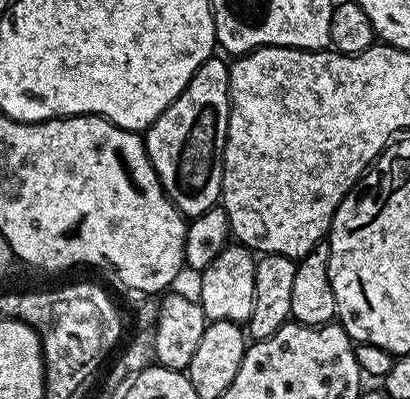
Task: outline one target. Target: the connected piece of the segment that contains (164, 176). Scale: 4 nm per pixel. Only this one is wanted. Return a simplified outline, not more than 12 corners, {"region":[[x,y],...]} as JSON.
{"region":[[208,58],[144,131],[186,219],[218,205],[229,67]]}

